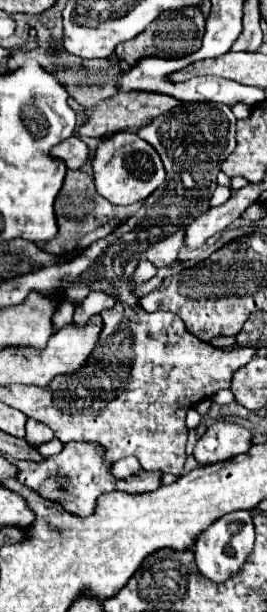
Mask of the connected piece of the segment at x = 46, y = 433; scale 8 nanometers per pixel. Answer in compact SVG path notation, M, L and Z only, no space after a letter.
M33 418L27 420L27 428L25 428L25 438L37 438L37 446L53 440L53 430Z

